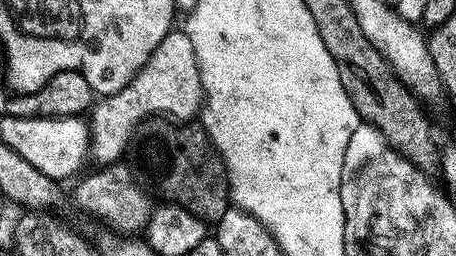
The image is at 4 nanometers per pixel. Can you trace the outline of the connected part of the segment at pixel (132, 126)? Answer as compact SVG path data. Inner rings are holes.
M172 29L158 43L157 49L150 54L148 62L144 64L141 70L114 95L107 95L101 98L93 106L90 116L90 153L91 160L98 162L99 166L107 167L111 164L117 164L123 157L124 151L129 143L133 142L139 127L150 118L167 117L174 121L178 119L184 121L194 118L201 112L204 97L198 88L197 63L194 59L194 51L191 49L192 41L187 37L185 30Z

